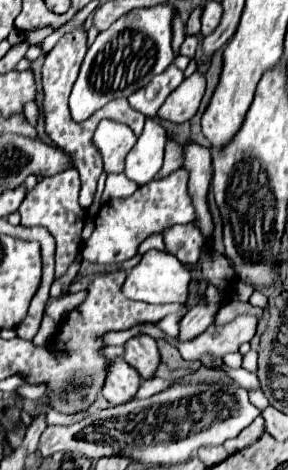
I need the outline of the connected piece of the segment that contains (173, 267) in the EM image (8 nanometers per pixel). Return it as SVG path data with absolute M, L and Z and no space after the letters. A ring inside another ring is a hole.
M149 250L143 256L143 260L129 272L123 284L123 294L131 300L139 300L147 304L183 304L187 302L189 282L191 282L191 274L181 262L177 262L177 258L173 258L167 252Z

